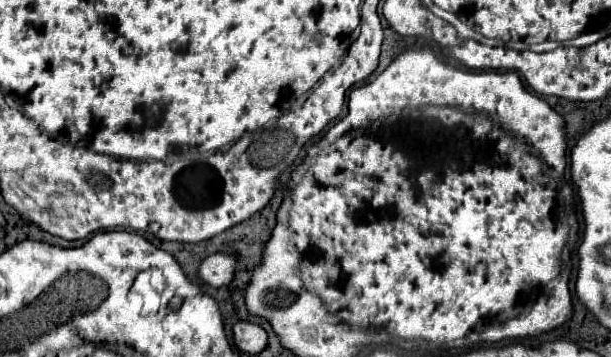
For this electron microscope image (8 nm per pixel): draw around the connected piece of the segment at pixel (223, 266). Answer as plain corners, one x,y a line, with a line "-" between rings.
215,253
201,261
199,277
209,287
223,287
233,281
233,273
237,269
237,259
227,253

